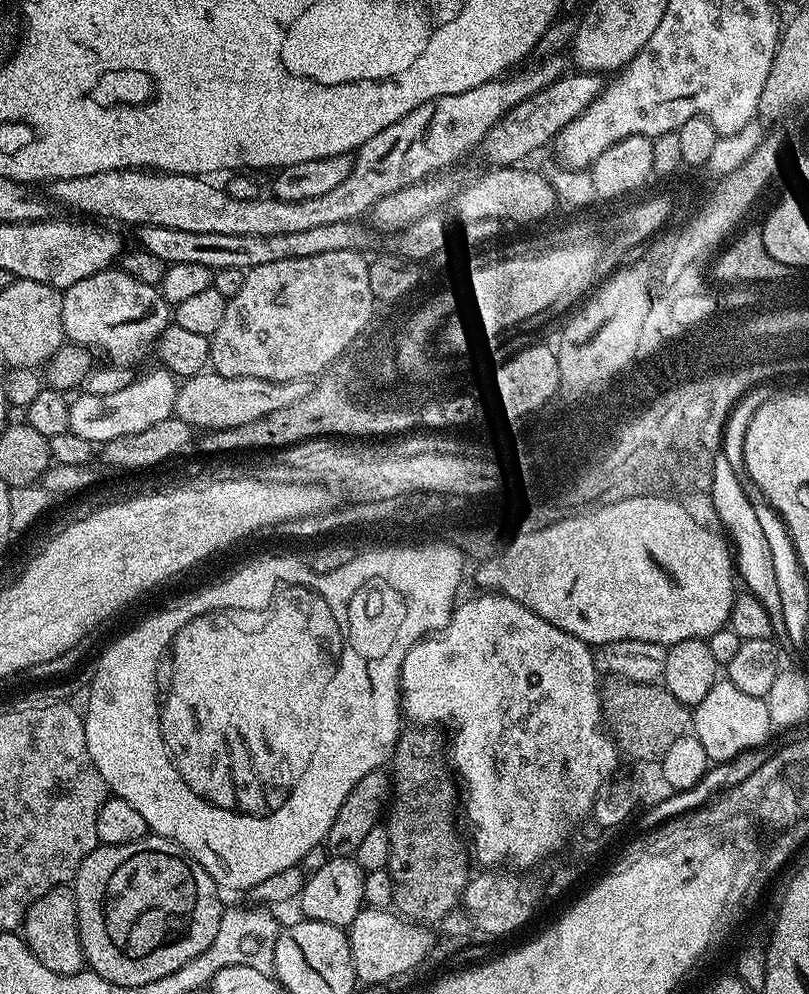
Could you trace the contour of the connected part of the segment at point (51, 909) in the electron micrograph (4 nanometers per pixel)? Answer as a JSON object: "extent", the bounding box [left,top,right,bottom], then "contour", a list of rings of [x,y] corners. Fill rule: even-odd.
{"extent":[22,886,85,974],"contour":[[[72,886],[55,888],[38,902],[34,902],[24,915],[22,939],[28,945],[34,958],[46,966],[46,970],[54,970],[54,974],[78,974],[85,971],[84,951],[78,934],[78,914],[76,913],[76,889]]]}

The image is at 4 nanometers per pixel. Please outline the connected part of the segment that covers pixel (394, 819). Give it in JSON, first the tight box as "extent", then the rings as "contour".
{"extent":[386,726,470,926],"contour":[[[416,726],[411,729],[401,731],[400,738],[396,742],[396,751],[390,757],[390,777],[391,777],[391,801],[386,811],[386,827],[390,838],[390,858],[388,859],[388,873],[394,882],[394,908],[399,915],[423,926],[436,926],[450,910],[454,910],[461,903],[464,895],[464,887],[468,885],[470,871],[468,872],[468,860],[470,864],[470,848],[467,843],[460,841],[460,836],[456,833],[456,816],[458,820],[458,784],[446,763],[446,756],[440,753],[440,736],[435,727]]]}

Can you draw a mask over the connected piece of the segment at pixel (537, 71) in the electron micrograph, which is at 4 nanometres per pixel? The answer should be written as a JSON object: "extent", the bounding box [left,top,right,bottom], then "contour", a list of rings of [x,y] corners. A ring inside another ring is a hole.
{"extent":[46,54,566,234],"contour":[[[557,54],[554,56],[545,56],[537,59],[537,64],[532,64],[529,68],[521,67],[521,72],[513,71],[511,74],[505,75],[503,78],[497,78],[494,80],[487,80],[482,82],[482,86],[474,86],[470,90],[466,90],[462,94],[446,94],[445,96],[439,96],[433,100],[427,100],[422,102],[422,106],[414,106],[414,110],[410,110],[410,114],[406,114],[402,118],[398,118],[394,122],[394,126],[386,126],[386,130],[378,130],[378,134],[374,134],[374,138],[370,138],[362,145],[362,147],[355,153],[352,169],[346,174],[346,178],[342,178],[342,182],[338,182],[338,186],[334,186],[334,190],[330,190],[327,194],[321,194],[319,198],[306,198],[303,202],[282,202],[277,200],[275,196],[271,194],[261,194],[254,197],[252,200],[241,200],[239,198],[230,198],[230,194],[225,192],[223,187],[217,186],[216,188],[212,184],[207,184],[207,179],[199,176],[180,176],[177,172],[162,172],[159,170],[129,170],[127,168],[119,168],[118,170],[106,170],[105,172],[99,172],[98,174],[82,174],[82,178],[62,178],[61,180],[53,180],[47,185],[46,192],[49,197],[57,205],[60,204],[64,208],[69,208],[69,213],[80,214],[76,212],[82,212],[83,217],[95,218],[100,222],[112,222],[108,220],[117,220],[120,224],[136,224],[135,226],[170,226],[170,230],[194,230],[194,234],[298,234],[298,230],[310,230],[317,226],[330,226],[333,222],[346,222],[347,220],[359,221],[360,215],[371,213],[372,208],[382,198],[386,198],[390,194],[394,194],[398,190],[402,190],[406,186],[411,184],[417,184],[419,180],[425,180],[427,176],[439,173],[447,164],[452,164],[455,160],[460,159],[466,152],[477,149],[484,140],[486,134],[492,127],[495,126],[499,120],[505,116],[510,110],[522,102],[526,98],[530,98],[542,90],[546,86],[550,86],[556,80],[559,80],[561,76],[565,75],[566,68],[564,68],[563,55]]]}

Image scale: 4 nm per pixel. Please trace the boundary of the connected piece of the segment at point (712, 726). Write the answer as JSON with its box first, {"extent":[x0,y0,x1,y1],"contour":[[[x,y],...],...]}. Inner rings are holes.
{"extent":[691,678,774,762],"contour":[[[726,678],[717,679],[716,684],[710,686],[710,694],[706,694],[706,698],[691,709],[691,713],[691,735],[702,742],[702,750],[706,750],[712,762],[729,760],[751,748],[763,748],[769,743],[768,735],[774,732],[770,710],[766,710],[764,699],[738,690],[738,686]]]}

